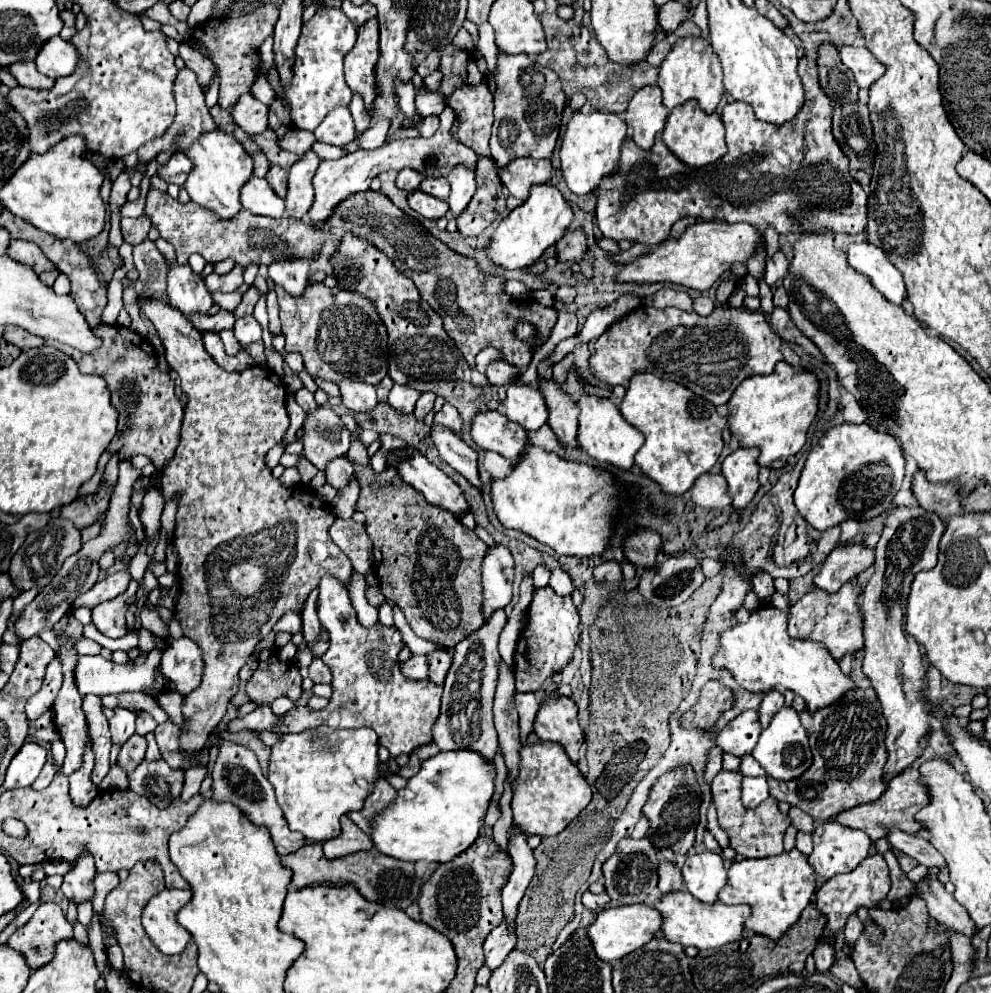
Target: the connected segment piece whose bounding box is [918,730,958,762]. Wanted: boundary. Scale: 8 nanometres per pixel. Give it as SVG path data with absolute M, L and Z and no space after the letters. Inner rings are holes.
M934 730L932 736L930 736L930 746L924 750L924 754L918 758L922 762L928 762L932 758L940 758L940 760L946 760L946 762L954 762L956 756L956 750L952 748L952 740L950 736L946 736L944 732L940 730Z

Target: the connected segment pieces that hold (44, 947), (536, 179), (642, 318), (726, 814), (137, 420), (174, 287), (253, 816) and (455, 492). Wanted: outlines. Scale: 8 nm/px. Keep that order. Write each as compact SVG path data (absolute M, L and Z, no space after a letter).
M46 902L34 912L34 916L20 926L8 940L8 944L20 950L30 968L40 968L54 956L54 944L72 936L72 926L66 920L58 904Z
M518 158L510 162L506 170L500 172L502 184L518 200L526 200L528 188L532 184L548 182L550 176L552 176L550 160L534 160L534 158Z
M638 306L628 316L622 316L616 320L594 344L594 354L590 356L590 372L596 380L608 384L608 386L624 386L628 388L628 382L638 372L650 372L662 380L674 380L698 396L710 400L714 406L726 404L736 390L736 386L752 376L752 374L770 374L774 370L774 364L782 360L780 354L780 336L772 332L768 320L760 310L740 310L740 308L726 308L716 306L716 310L710 316L700 316L696 312L684 312L678 308L652 308L652 306Z
M720 770L712 780L712 794L718 808L718 824L730 838L730 848L744 858L768 858L784 852L782 838L790 824L790 818L778 810L778 800L766 798L760 806L748 810L740 802L742 788L742 772L740 770Z
M98 326L94 328L94 334L102 338L102 346L90 354L84 354L80 350L74 350L70 346L64 346L64 344L56 344L56 342L46 342L46 344L52 344L60 350L64 350L68 356L72 356L80 368L82 374L98 374L106 380L108 384L108 390L112 394L112 404L116 406L118 410L118 436L112 440L112 444L108 446L108 452L114 454L118 452L120 458L128 458L128 456L136 456L136 454L144 454L152 460L152 464L156 468L162 468L164 464L168 464L168 460L172 460L174 452L176 452L176 446L180 442L180 424L182 424L182 404L174 392L176 384L174 380L170 378L170 374L164 374L156 368L156 352L152 348L152 344L148 342L148 338L128 330L128 328L122 328L122 326Z
M170 264L168 270L168 304L178 306L184 314L208 314L214 300L204 286L204 280L190 266Z
M208 736L208 740L212 742L212 746L218 748L218 758L210 770L210 774L212 774L212 800L236 804L244 812L244 816L248 816L248 820L252 820L252 824L264 826L270 832L274 848L280 856L296 852L304 844L304 836L298 832L292 832L288 828L284 814L280 812L280 806L276 804L274 788L272 788L270 780L262 774L258 760L256 760L256 754L240 744L234 744L234 742L228 742L222 738Z
M406 446L400 452L402 454L398 454L398 448L388 450L386 464L392 464L406 484L420 490L430 504L442 506L454 512L454 516L468 510L466 498L458 484L454 484L452 478L448 478L436 464L428 462L418 448Z

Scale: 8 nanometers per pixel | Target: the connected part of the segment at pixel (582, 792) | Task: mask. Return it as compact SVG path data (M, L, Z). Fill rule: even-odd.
M536 742L524 746L520 752L520 776L514 784L512 812L514 822L520 824L524 834L556 836L560 834L592 800L590 784L578 766L566 756L564 748L556 742Z

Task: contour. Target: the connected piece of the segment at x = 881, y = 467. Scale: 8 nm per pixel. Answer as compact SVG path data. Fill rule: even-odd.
M840 424L828 430L808 454L794 502L816 530L828 530L844 520L868 522L890 510L904 478L904 454L898 442L868 424Z

